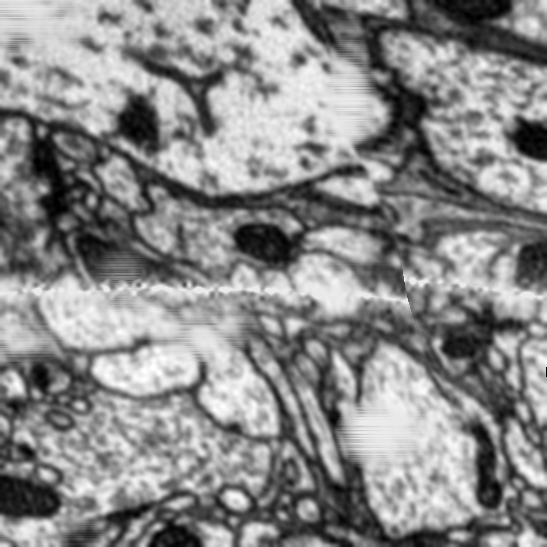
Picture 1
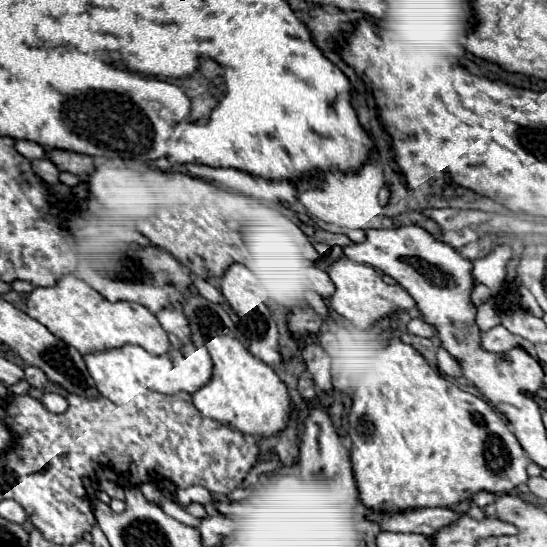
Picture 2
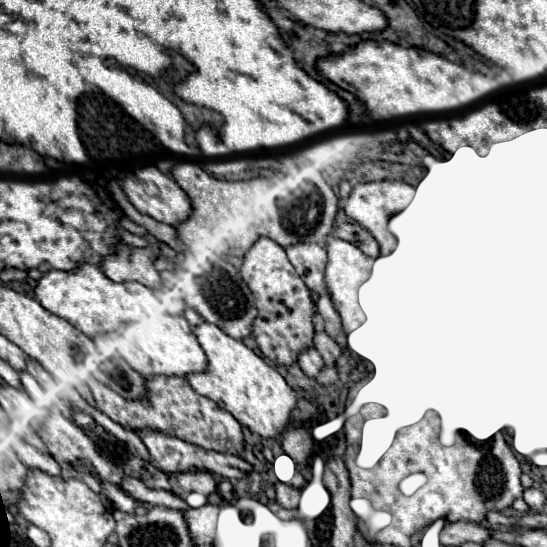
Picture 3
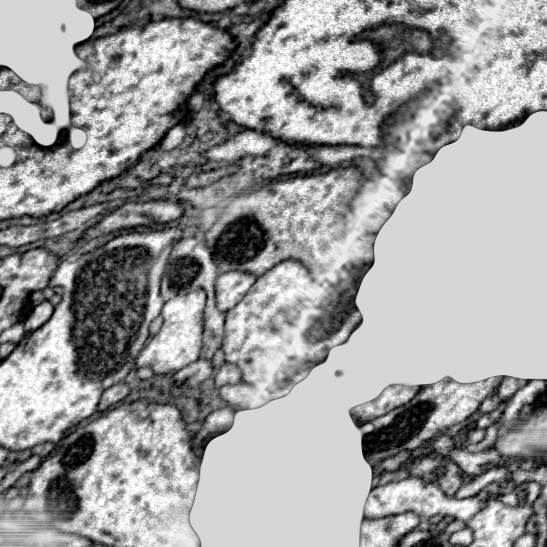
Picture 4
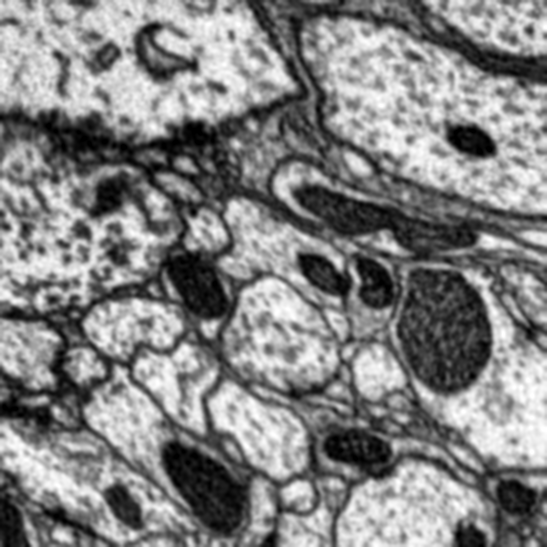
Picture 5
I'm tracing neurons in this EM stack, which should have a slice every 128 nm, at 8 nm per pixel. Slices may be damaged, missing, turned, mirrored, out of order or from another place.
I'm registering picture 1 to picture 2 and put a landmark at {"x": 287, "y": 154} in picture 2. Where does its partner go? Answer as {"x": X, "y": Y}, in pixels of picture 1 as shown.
{"x": 291, "y": 155}

